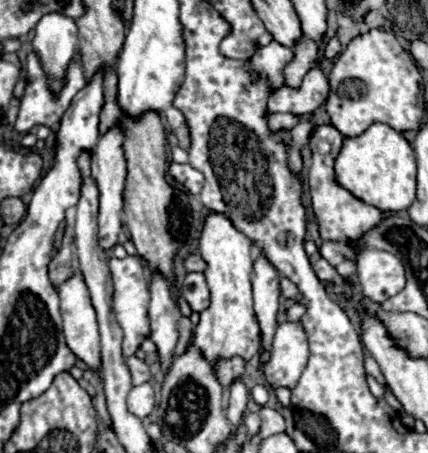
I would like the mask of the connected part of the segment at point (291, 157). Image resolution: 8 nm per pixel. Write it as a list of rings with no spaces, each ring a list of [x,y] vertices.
[[[308,120],[300,122],[290,130],[290,140],[288,140],[288,166],[292,174],[300,174],[302,170],[302,160],[300,160],[300,150],[306,144],[306,136],[312,132],[312,124]]]

